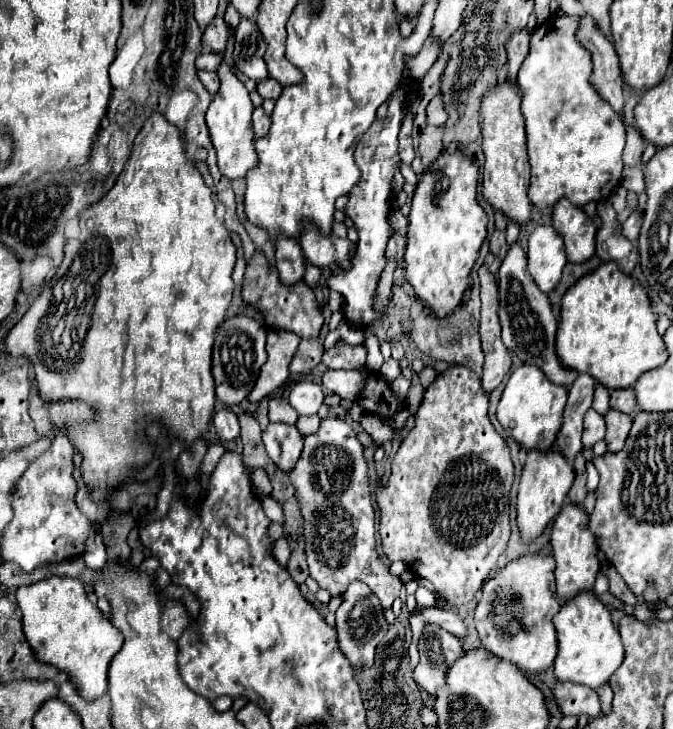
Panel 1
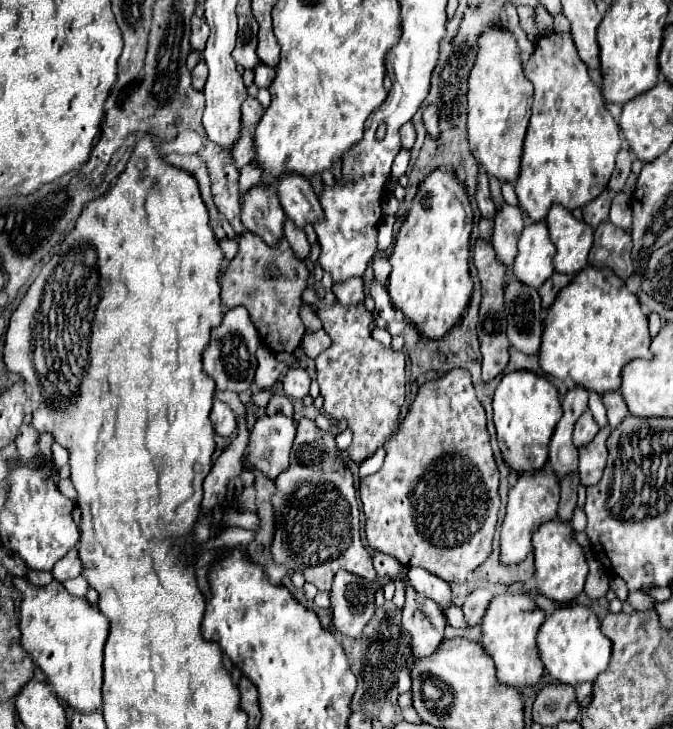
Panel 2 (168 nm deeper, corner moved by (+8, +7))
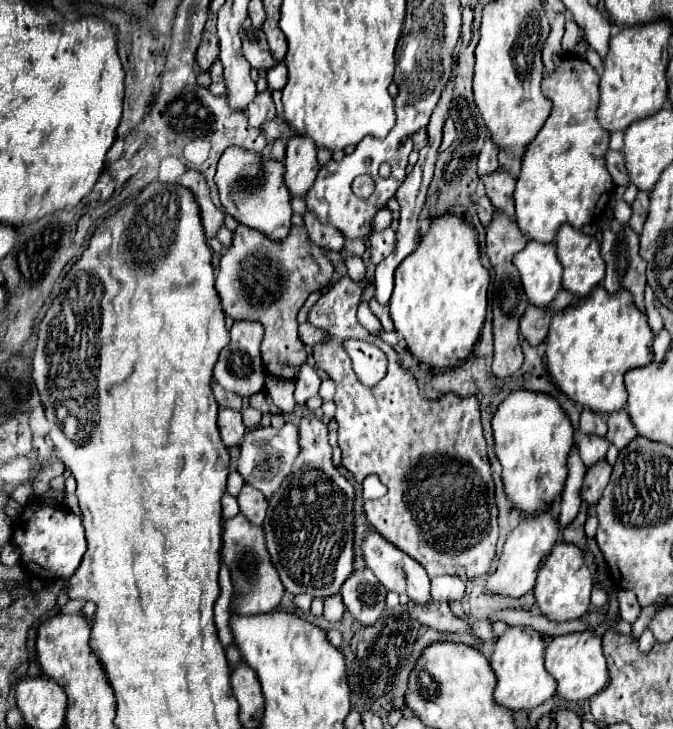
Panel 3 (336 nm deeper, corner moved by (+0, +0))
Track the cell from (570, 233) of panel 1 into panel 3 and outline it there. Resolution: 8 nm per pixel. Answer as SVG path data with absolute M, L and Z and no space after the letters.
M563 224L555 240L557 258L563 266L563 288L577 296L589 296L605 276L605 262L599 254L599 242L575 228Z

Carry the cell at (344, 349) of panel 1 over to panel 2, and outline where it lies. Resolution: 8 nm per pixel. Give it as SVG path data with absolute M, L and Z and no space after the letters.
M321 329L321 331L317 331L317 333L305 335L301 347L303 347L303 351L307 353L307 357L315 359L319 353L323 353L325 349L331 347L331 339L329 339L329 335Z

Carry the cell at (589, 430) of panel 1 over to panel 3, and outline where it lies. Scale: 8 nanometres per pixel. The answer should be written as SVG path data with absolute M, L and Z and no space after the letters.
M583 436L577 444L579 448L579 456L583 460L583 464L589 468L593 464L597 464L599 460L605 458L607 454L607 448L609 448L609 442L605 438L599 438L599 436Z

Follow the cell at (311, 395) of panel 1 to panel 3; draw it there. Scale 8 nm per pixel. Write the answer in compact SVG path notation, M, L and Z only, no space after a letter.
M303 364L299 368L299 376L295 380L295 402L305 404L307 398L317 394L319 384L321 384L321 378L317 376L315 368L311 368L309 364Z

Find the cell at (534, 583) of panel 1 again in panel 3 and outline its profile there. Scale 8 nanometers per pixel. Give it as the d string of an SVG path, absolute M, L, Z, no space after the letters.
M513 626L503 636L499 636L491 654L491 668L497 676L495 686L495 702L517 712L517 710L533 710L541 706L547 698L555 694L557 682L549 676L543 666L545 642L535 630L525 630L523 626Z

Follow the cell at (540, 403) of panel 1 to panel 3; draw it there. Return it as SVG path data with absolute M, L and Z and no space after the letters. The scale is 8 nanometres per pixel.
M511 392L497 408L493 420L495 454L501 462L503 488L519 514L535 516L545 512L563 492L567 478L567 458L575 444L573 426L555 398L539 392Z

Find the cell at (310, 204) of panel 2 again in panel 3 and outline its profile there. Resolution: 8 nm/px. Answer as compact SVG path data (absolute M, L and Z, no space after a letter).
M291 136L287 142L287 158L285 158L285 182L293 196L305 198L309 188L315 182L319 162L317 148L311 140L303 140L303 136Z

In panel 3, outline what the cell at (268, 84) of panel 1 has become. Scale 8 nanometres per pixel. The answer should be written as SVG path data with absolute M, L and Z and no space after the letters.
M279 62L275 68L269 70L269 74L267 74L267 86L271 90L281 90L283 84L287 84L287 66L283 62Z

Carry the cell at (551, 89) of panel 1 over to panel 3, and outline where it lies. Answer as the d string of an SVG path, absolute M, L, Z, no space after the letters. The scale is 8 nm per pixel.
M565 56L561 66L543 80L541 88L543 88L543 94L553 102L553 108L545 126L531 140L531 144L527 144L527 150L523 154L521 172L515 186L515 220L519 230L525 232L531 240L551 244L557 236L559 226L563 224L569 224L575 230L581 230L585 224L597 222L603 216L613 196L611 192L615 184L603 160L603 154L609 150L609 132L603 130L595 118L597 104L599 104L597 72L585 60L575 56Z

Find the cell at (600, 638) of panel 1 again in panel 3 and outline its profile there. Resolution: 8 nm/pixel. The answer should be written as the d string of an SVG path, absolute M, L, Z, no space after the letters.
M575 632L575 634L565 634L565 636L553 638L545 648L545 668L557 680L557 694L569 702L585 702L585 700L593 698L597 692L601 692L605 688L607 678L609 678L607 662L605 662L603 650L601 650L601 638L595 638L593 632Z

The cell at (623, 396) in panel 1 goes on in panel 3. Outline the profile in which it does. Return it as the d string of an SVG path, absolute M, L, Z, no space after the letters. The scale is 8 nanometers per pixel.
M625 410L621 412L613 412L607 416L607 424L609 424L609 432L607 432L607 440L617 446L617 450L627 448L627 444L637 436L635 426L631 424L629 416Z

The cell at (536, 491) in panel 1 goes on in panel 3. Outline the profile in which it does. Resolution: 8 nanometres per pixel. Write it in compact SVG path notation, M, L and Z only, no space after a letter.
M553 510L543 512L539 516L533 516L529 520L523 518L519 522L519 526L507 536L505 546L503 546L503 554L499 556L497 570L489 576L489 580L485 584L485 592L509 596L509 598L521 598L527 592L531 592L535 578L537 578L537 572L539 572L539 566L545 562L547 554L557 544L557 538L559 538L559 524L557 524Z

